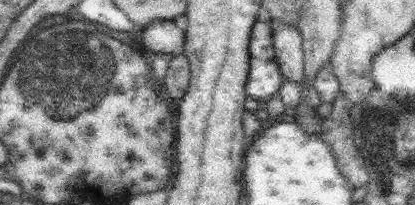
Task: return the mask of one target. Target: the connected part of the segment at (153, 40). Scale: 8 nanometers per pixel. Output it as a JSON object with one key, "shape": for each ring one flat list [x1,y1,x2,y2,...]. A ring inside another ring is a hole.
{"shape":[[155,19,142,29,144,50,165,54,176,54,181,51,185,41,185,30,177,26,173,19]]}

